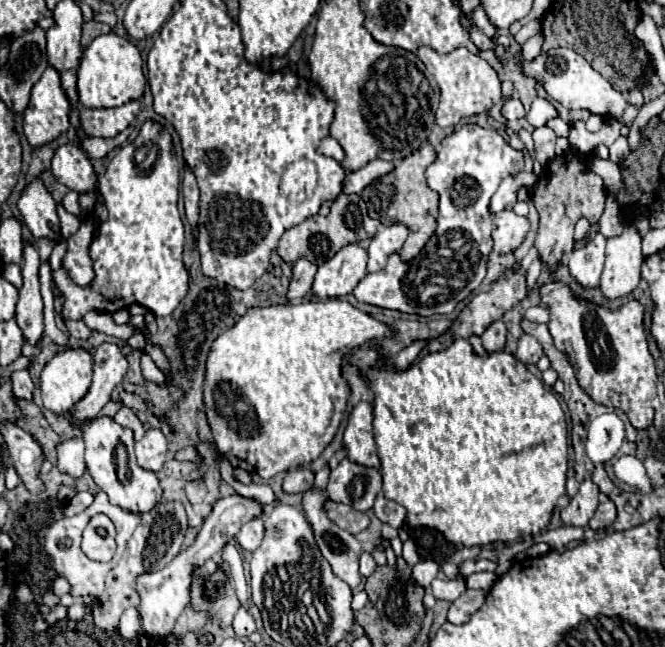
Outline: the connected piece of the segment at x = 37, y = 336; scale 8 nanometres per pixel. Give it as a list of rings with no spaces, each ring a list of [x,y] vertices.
[[[25,245],[23,249],[23,287],[19,291],[19,303],[17,303],[17,325],[21,327],[27,343],[37,345],[43,339],[45,325],[43,325],[43,299],[39,293],[39,253],[35,245]]]

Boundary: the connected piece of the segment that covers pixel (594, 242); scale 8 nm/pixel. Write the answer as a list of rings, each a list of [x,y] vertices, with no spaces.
[[[595,233],[591,241],[581,245],[579,249],[573,249],[569,255],[569,271],[573,279],[577,279],[585,287],[597,287],[599,277],[603,271],[605,261],[605,237],[601,233]]]

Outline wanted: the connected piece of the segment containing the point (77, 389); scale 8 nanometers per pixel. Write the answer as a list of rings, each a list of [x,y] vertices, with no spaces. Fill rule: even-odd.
[[[67,349],[65,353],[55,355],[41,373],[41,397],[43,397],[45,409],[71,421],[73,419],[71,413],[73,413],[77,401],[81,401],[91,387],[91,373],[93,373],[91,367],[93,367],[93,357],[91,357],[91,353],[87,353],[83,349],[75,349],[75,351]]]

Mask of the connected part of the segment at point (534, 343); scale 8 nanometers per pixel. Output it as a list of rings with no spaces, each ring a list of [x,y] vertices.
[[[523,333],[519,337],[519,343],[517,343],[517,351],[515,351],[515,357],[523,363],[537,363],[539,357],[543,355],[543,347],[539,345],[539,341],[527,333]]]

